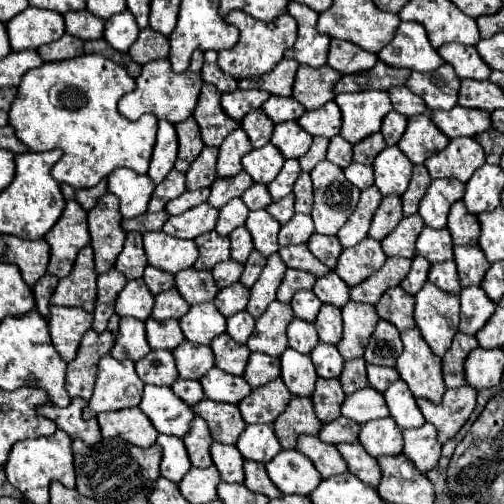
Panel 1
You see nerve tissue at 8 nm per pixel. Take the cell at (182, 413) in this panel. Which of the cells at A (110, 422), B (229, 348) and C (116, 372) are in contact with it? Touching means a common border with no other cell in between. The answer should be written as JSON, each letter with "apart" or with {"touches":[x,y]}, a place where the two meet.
{"A":{"touches":[149,419]},"B":"apart","C":{"touches":[141,395]}}

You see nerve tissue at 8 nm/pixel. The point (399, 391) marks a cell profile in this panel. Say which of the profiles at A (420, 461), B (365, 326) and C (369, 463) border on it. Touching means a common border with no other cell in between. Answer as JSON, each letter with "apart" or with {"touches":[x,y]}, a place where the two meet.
{"A":{"touches":[415,427]},"B":"apart","C":"apart"}

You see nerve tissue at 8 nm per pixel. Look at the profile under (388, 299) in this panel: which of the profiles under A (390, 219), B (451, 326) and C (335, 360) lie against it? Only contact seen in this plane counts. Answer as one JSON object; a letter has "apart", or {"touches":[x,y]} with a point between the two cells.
{"A":"apart","B":{"touches":[413,311]},"C":"apart"}

